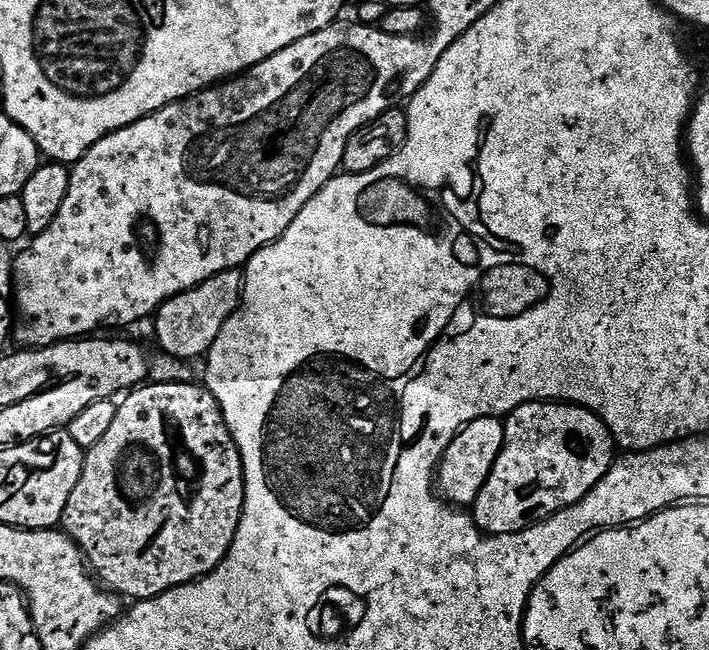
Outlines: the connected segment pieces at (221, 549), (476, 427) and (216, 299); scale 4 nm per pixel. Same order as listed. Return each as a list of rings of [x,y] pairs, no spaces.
[[[148,382],[141,387],[131,389],[119,401],[110,431],[98,441],[98,446],[87,449],[82,478],[78,478],[78,486],[74,486],[74,491],[70,493],[70,502],[66,502],[66,510],[62,514],[60,524],[68,537],[80,547],[89,569],[103,587],[121,598],[129,596],[129,601],[139,602],[153,600],[171,588],[191,584],[208,576],[216,569],[226,558],[226,554],[238,534],[243,509],[244,463],[240,457],[240,448],[234,442],[234,438],[226,426],[220,404],[214,398],[214,394],[207,386],[201,386],[196,382],[190,384]]]
[[[487,416],[470,422],[457,434],[442,454],[434,481],[439,495],[452,506],[475,505],[482,486],[486,486],[486,478],[490,478],[490,470],[494,470],[494,462],[503,445],[504,420],[501,417]]]
[[[231,268],[222,274],[214,274],[206,282],[188,292],[171,296],[161,308],[154,313],[156,320],[156,340],[160,343],[159,351],[165,356],[173,356],[185,362],[193,362],[207,357],[214,338],[222,334],[222,326],[240,305],[244,297],[244,273],[240,268]]]

